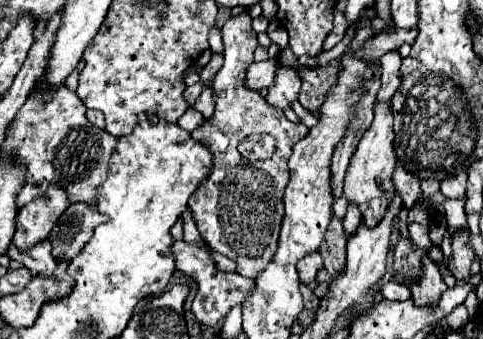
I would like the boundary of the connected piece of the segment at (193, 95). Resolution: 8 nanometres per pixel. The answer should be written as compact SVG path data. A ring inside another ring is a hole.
M199 81L195 85L187 87L187 89L185 89L183 95L184 98L187 100L189 106L193 106L195 104L197 98L204 89L205 89L205 83L203 81Z

